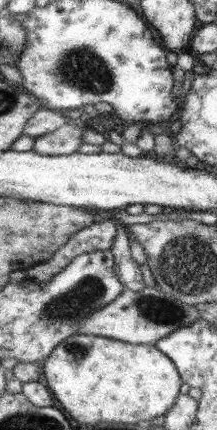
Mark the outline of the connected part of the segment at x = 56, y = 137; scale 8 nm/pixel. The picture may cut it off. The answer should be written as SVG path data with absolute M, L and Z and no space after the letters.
M72 121L52 133L37 137L33 151L44 156L68 156L78 153L82 143L84 128Z

